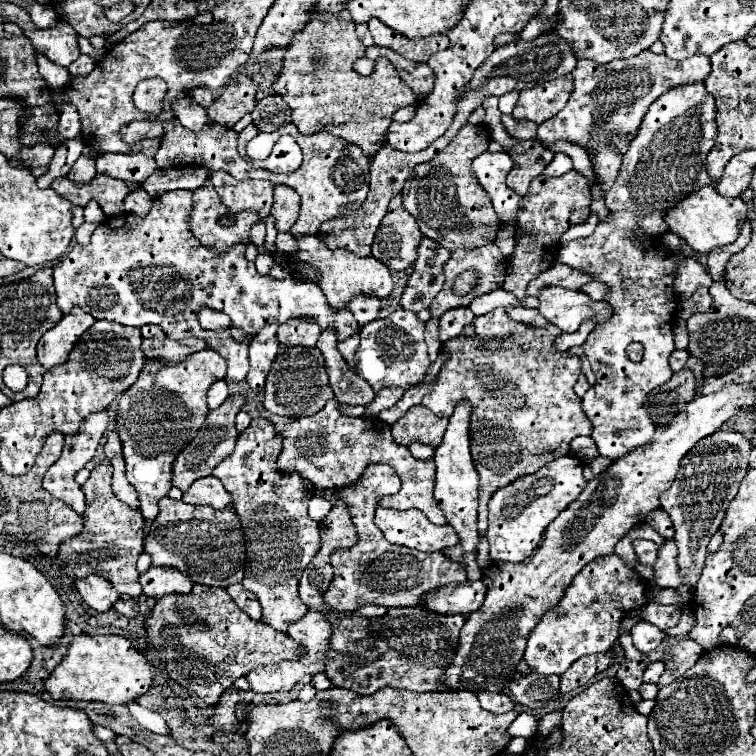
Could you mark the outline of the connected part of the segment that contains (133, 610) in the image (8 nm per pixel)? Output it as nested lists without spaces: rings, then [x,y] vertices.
[[[120,599],[114,609],[120,613],[120,615],[126,615],[126,617],[136,617],[138,615],[138,603],[134,599]]]

